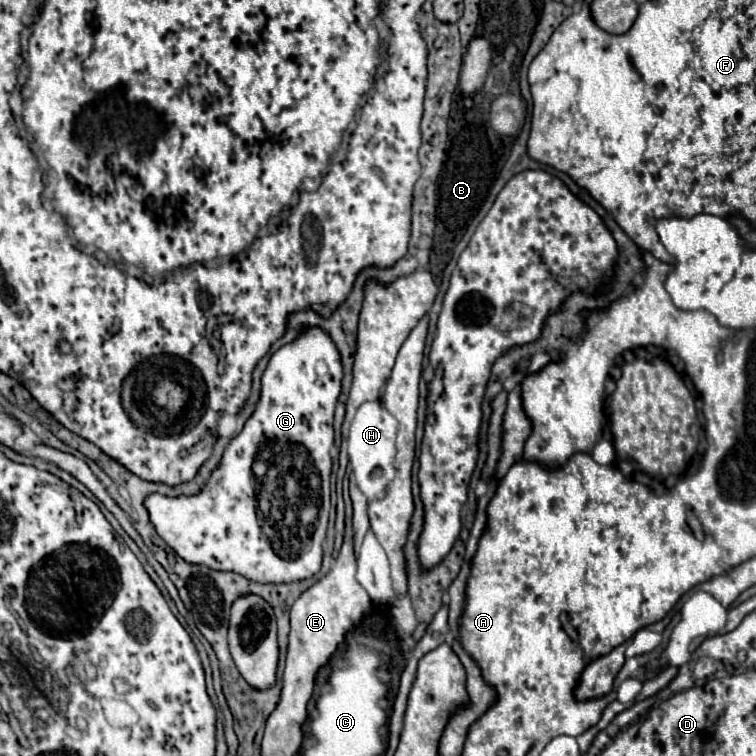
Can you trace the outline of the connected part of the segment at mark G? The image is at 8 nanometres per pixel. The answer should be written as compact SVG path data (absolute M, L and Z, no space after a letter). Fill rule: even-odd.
M304 327L292 343L286 343L270 357L268 367L262 375L260 399L256 403L254 413L246 421L244 429L228 443L218 467L210 473L210 479L200 489L200 493L180 495L180 497L166 497L160 493L150 493L144 499L144 507L148 511L150 523L154 525L156 533L182 559L188 559L190 563L204 563L218 571L236 571L252 581L260 581L260 583L296 581L296 579L306 579L306 577L312 577L314 573L318 573L320 563L322 563L322 544L326 538L331 508L330 478L333 466L331 450L334 447L332 419L334 419L334 407L336 407L336 401L340 395L340 383L342 383L342 357L340 357L336 343L332 343L330 335L326 331L322 331L320 327ZM256 447L258 449L276 447L278 455L284 455L288 451L288 467L290 467L290 475L294 477L294 485L296 485L296 489L292 493L294 507L298 503L304 503L304 495L306 495L306 499L316 499L316 507L320 507L320 493L322 494L322 506L320 515L316 519L316 527L314 527L308 543L304 543L304 547L300 547L302 553L296 559L278 557L274 553L274 549L270 547L267 536L260 531L260 521L256 519L256 493L252 487L252 455L256 455Z

